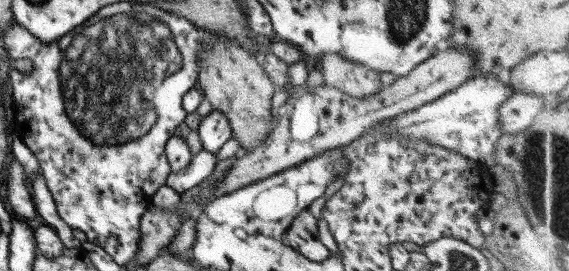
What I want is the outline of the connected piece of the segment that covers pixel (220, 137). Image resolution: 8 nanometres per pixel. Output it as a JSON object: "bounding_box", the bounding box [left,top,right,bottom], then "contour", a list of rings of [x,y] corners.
{"bounding_box":[197,110,231,154],"contour":[[[212,110],[205,117],[199,119],[197,135],[203,151],[216,154],[222,144],[231,137],[228,121],[222,113]]]}

